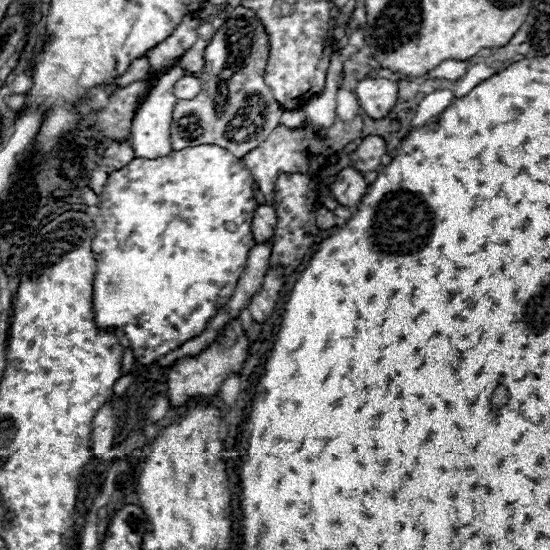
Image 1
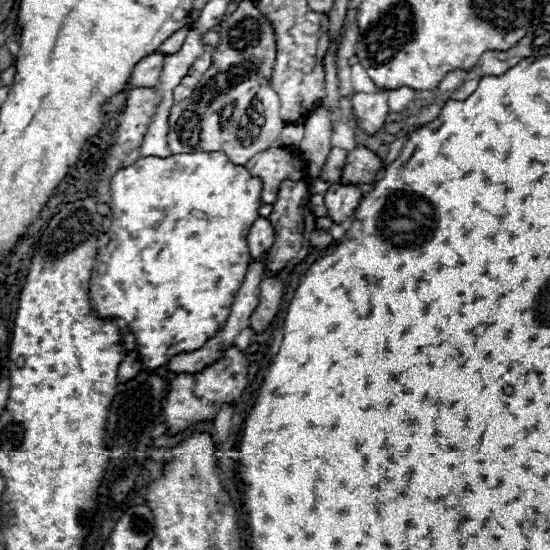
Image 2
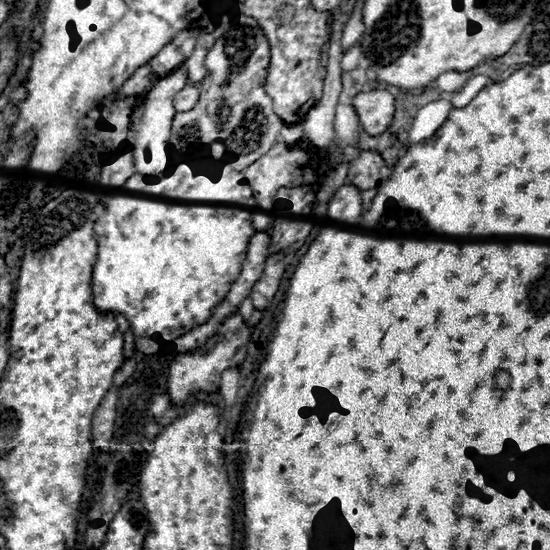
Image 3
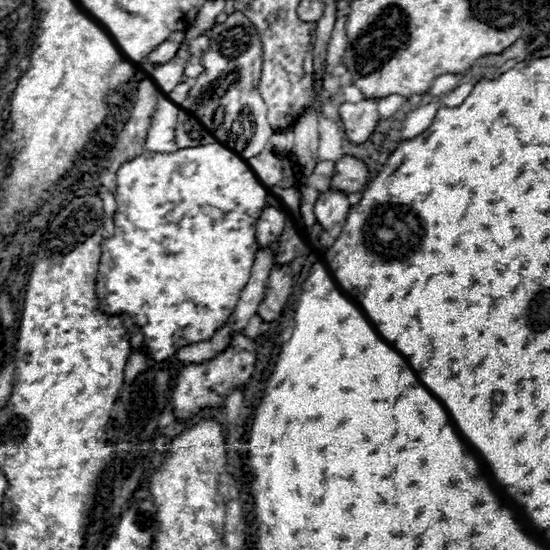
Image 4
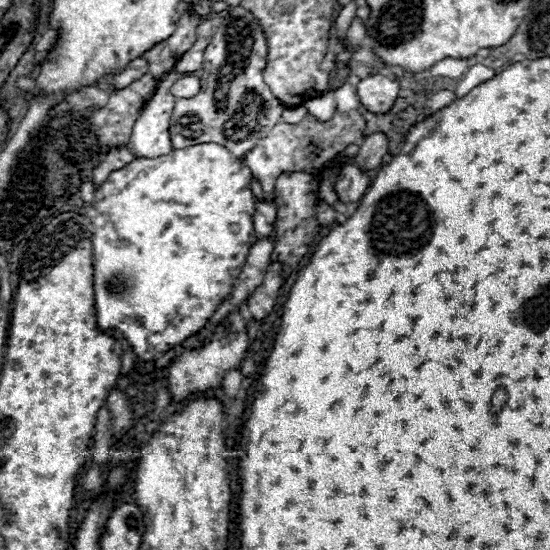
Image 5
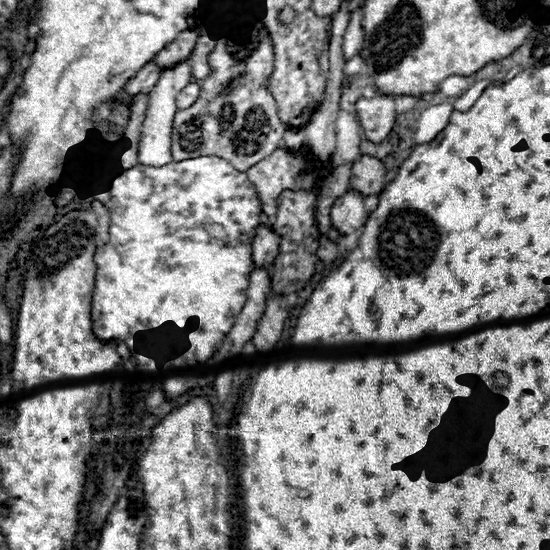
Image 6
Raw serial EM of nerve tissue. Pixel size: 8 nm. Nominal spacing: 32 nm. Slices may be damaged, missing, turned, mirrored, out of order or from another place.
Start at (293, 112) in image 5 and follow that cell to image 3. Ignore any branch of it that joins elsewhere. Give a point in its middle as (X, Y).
(291, 133)

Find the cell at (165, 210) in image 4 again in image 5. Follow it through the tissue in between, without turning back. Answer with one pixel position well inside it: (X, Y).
(174, 231)

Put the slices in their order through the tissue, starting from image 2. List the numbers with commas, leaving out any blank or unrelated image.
2, 4, 6, 3, 1, 5

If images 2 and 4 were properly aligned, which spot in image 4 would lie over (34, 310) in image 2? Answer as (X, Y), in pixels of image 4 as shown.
(42, 303)

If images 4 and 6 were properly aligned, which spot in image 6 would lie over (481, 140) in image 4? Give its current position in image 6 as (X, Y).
(492, 146)

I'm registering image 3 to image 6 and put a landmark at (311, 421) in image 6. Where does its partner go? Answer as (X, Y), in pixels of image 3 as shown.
(316, 431)

